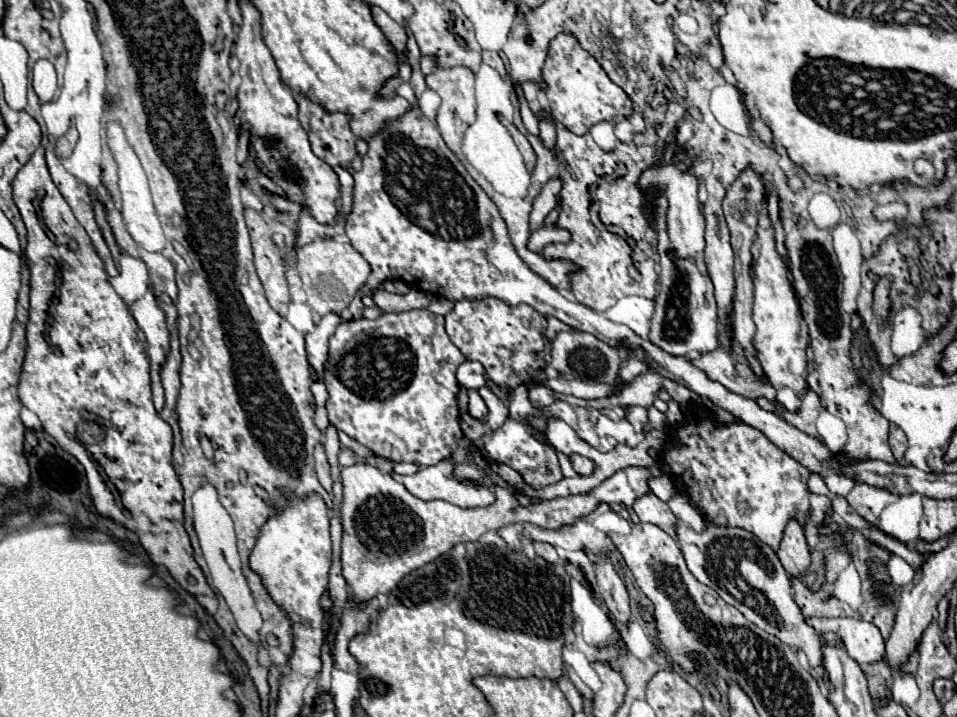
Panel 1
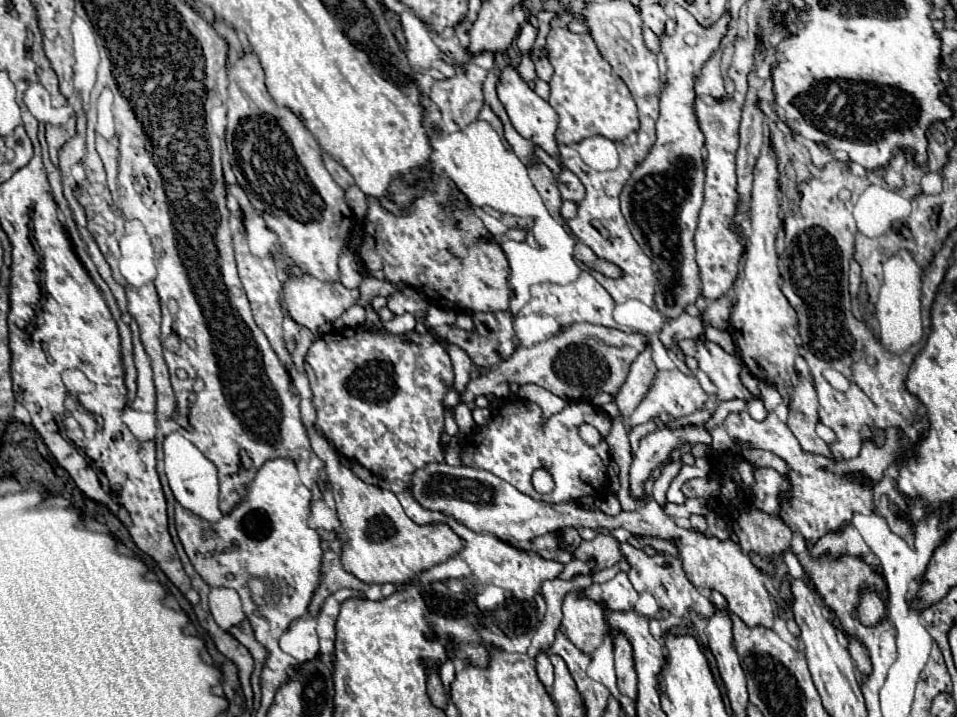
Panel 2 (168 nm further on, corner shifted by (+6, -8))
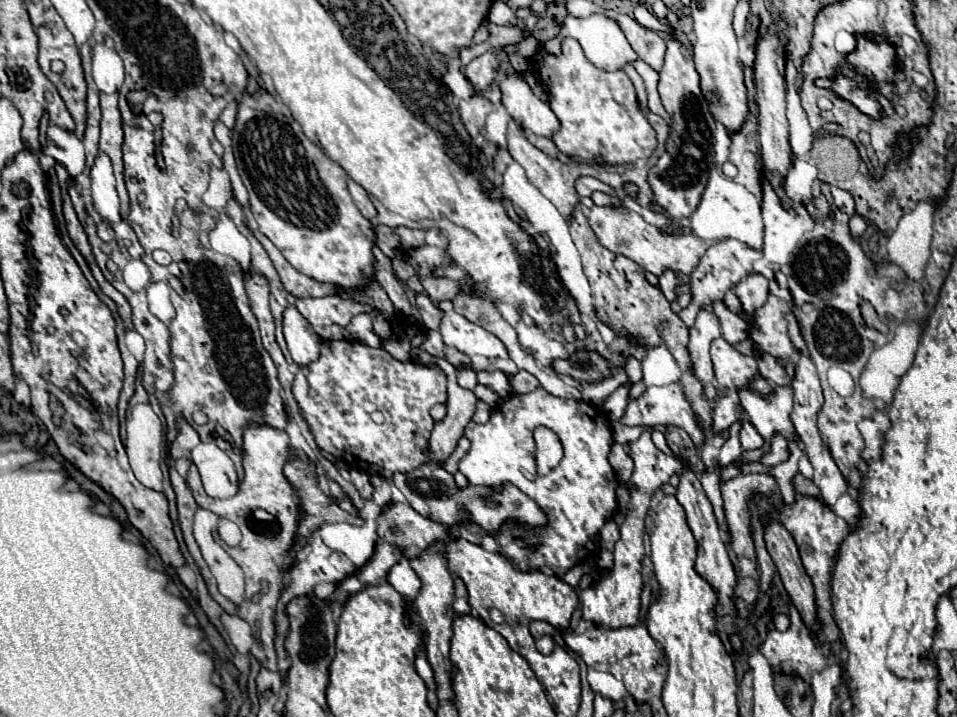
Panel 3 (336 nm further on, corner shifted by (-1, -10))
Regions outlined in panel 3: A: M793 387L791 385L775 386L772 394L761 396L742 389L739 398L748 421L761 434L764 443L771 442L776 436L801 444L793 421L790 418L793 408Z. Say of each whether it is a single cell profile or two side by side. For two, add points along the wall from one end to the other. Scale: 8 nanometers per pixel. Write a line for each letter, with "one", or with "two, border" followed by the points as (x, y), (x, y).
A: one

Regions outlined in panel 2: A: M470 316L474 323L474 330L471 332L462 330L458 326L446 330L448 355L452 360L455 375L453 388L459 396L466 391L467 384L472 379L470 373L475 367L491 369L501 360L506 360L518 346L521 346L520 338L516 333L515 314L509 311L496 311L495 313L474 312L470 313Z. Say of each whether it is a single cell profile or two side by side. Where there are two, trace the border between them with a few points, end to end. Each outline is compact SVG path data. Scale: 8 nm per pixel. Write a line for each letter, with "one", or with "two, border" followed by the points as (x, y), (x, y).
A: two, border (447, 343), (449, 342), (459, 347), (467, 355), (474, 367)

